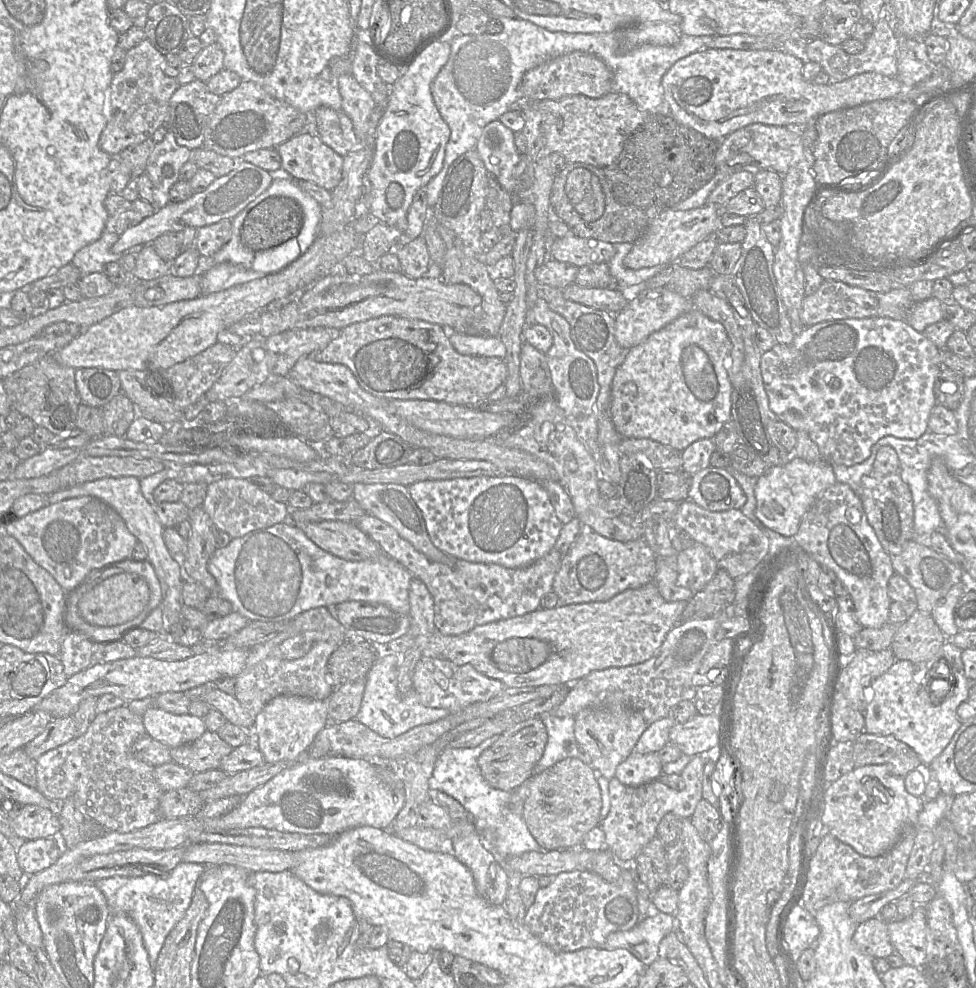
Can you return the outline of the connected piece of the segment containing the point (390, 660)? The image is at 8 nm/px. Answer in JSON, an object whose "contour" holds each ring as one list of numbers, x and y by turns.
{"contour":[[379,650,379,657,366,675,365,690,355,719,383,738,397,738,415,727,437,722,451,714,446,709,426,707,413,689,401,696,397,689,401,665,401,655]]}

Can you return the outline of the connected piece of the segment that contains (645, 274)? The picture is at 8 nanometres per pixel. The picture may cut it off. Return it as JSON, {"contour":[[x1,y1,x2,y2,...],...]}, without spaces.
{"contour":[[615,243,614,246,615,254,607,264,611,275,616,281,616,287,626,291,627,294,634,294,635,291,643,287,650,278,664,268,664,265,641,268,639,270,626,268,623,261,632,249,633,243]]}

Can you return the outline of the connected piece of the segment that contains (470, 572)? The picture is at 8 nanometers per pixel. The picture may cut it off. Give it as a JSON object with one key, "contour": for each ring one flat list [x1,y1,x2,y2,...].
{"contour":[[366,514,354,524,375,541,384,554,406,567,421,580,434,599,436,631,456,636,489,622,525,615,540,608,542,597,553,589,553,582,564,555,553,548,544,557,521,568,475,563,458,559,455,566,434,562,417,551,386,522]]}

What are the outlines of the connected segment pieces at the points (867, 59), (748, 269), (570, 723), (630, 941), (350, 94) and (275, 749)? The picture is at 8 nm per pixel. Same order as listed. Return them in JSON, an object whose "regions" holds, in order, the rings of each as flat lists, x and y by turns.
{"regions":[[[885,17,879,18,871,36,864,42,865,48,858,54,848,54,840,46,830,45,820,38,810,40,805,47,805,60,821,65,830,77,830,83,841,82,855,75,874,72,887,77,897,75,898,39]],[[747,217,744,226,746,236,741,243,742,254,734,268,732,278,756,325,767,329,774,336,776,343,790,344,795,334,774,276,775,247,763,234,756,217]],[[543,713,540,718,546,727,548,738,544,753,533,768,531,776,566,758,575,757,589,764,575,738,574,717,557,717,551,713]],[[652,911,630,930,609,934,602,948,626,949,647,967,660,956,659,944,673,930,673,915]],[[352,74,340,76,338,88,342,99,341,110,351,119,358,141,372,147,370,116,376,108,372,96]],[[282,695,268,702,256,715,253,731,258,737,258,749,266,763,295,762,308,752,315,737,329,723,327,701]]]}

